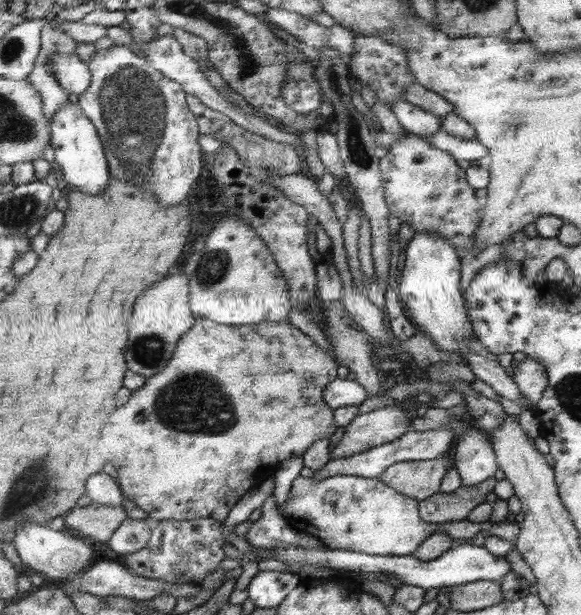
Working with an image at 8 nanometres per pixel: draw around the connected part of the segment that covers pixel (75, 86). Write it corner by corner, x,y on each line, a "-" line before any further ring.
57,54
52,60
52,68
58,83
74,97
81,96
91,86
91,67
78,54

